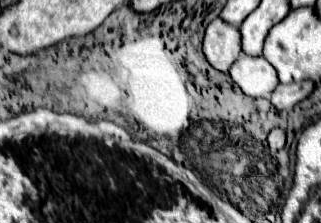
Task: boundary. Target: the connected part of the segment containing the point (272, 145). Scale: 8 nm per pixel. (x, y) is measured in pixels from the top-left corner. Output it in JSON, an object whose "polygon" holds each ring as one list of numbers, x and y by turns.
{"polygon":[[275,128,271,130,269,138,267,138,267,144,269,144,269,152,275,154,277,150,281,150,285,146,285,132,281,128]]}

